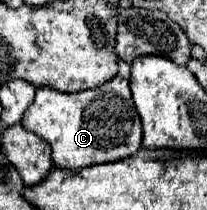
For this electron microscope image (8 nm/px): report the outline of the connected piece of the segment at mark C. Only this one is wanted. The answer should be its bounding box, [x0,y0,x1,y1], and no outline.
[21,76,143,170]

